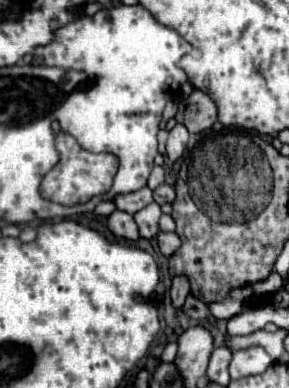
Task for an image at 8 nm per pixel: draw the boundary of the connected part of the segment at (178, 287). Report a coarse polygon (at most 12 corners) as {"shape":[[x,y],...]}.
{"shape":[[187,276],[173,278],[169,296],[175,308],[189,296]]}

